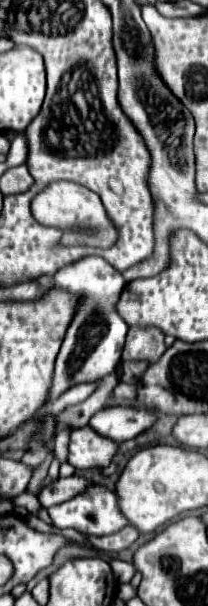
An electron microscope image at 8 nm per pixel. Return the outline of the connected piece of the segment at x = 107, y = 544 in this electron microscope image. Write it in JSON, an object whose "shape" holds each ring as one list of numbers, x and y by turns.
{"shape":[[127,525,125,529,121,529,115,535,107,535,107,537,89,537,89,541,99,549,99,551,107,551,107,553,117,553,127,549,131,543,135,543,139,537,139,531,133,525]]}

